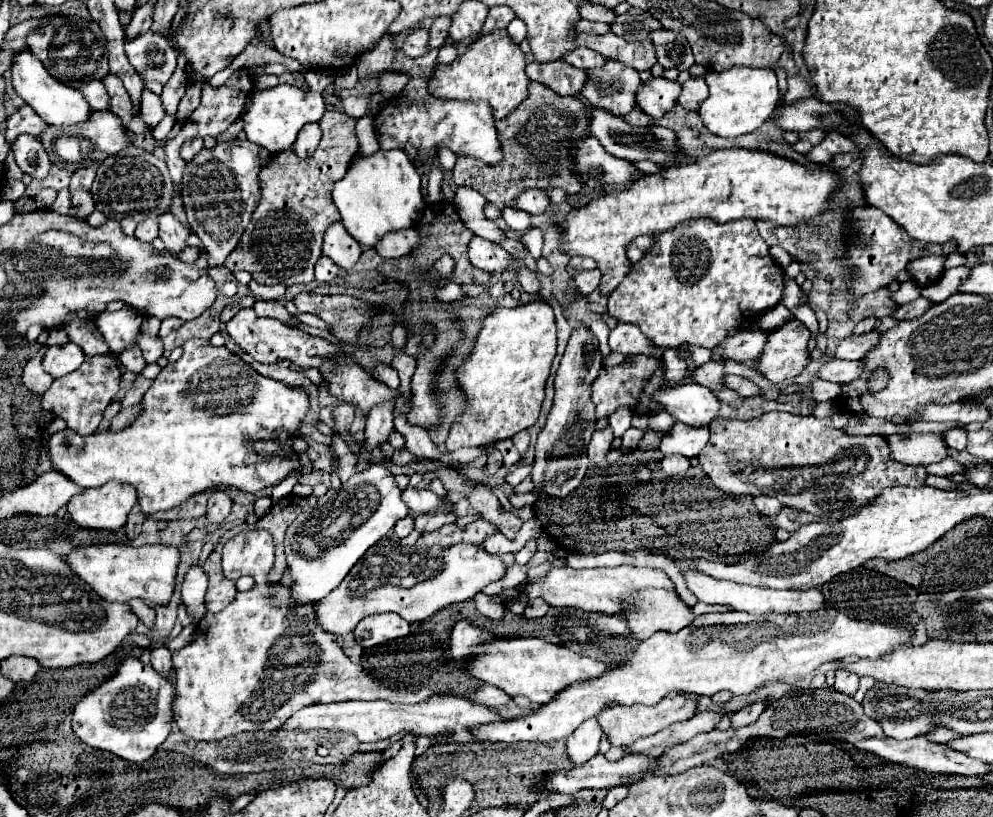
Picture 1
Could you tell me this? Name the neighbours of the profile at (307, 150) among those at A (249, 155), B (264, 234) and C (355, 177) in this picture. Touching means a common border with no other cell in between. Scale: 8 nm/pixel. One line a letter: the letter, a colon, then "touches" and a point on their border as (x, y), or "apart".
A: apart
B: touches (316, 147)
C: apart

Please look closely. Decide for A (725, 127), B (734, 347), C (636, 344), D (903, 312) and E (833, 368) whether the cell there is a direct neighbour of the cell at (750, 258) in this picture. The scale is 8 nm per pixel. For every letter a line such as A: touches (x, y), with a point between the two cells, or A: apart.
A: apart
B: touches (728, 335)
C: touches (643, 333)
D: apart
E: apart

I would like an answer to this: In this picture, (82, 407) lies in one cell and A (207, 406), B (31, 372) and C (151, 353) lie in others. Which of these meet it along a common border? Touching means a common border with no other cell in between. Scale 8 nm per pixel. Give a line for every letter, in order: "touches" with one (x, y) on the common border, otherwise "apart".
A: touches (79, 432)
B: touches (49, 386)
C: apart

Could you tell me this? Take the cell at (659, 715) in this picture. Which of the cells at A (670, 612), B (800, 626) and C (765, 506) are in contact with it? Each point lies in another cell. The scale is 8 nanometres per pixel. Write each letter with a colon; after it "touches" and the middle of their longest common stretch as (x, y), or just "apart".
A: apart
B: touches (631, 705)
C: apart

